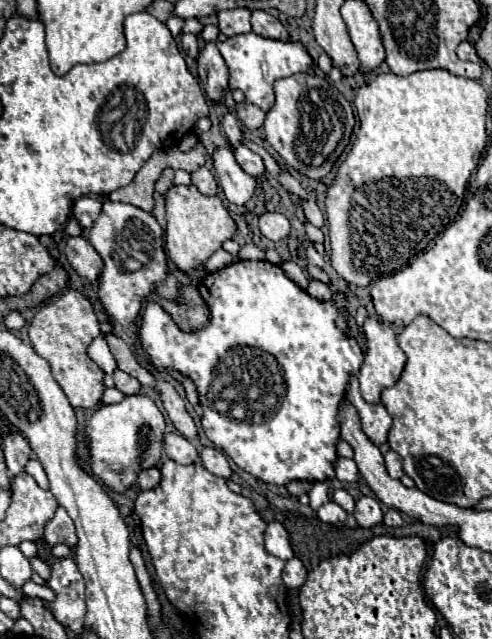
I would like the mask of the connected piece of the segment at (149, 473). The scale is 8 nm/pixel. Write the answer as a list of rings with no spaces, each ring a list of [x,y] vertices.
[[[152,467],[152,469],[142,469],[140,473],[138,473],[138,485],[140,485],[140,489],[152,489],[152,487],[156,487],[160,483],[160,471],[156,469],[156,467]]]

